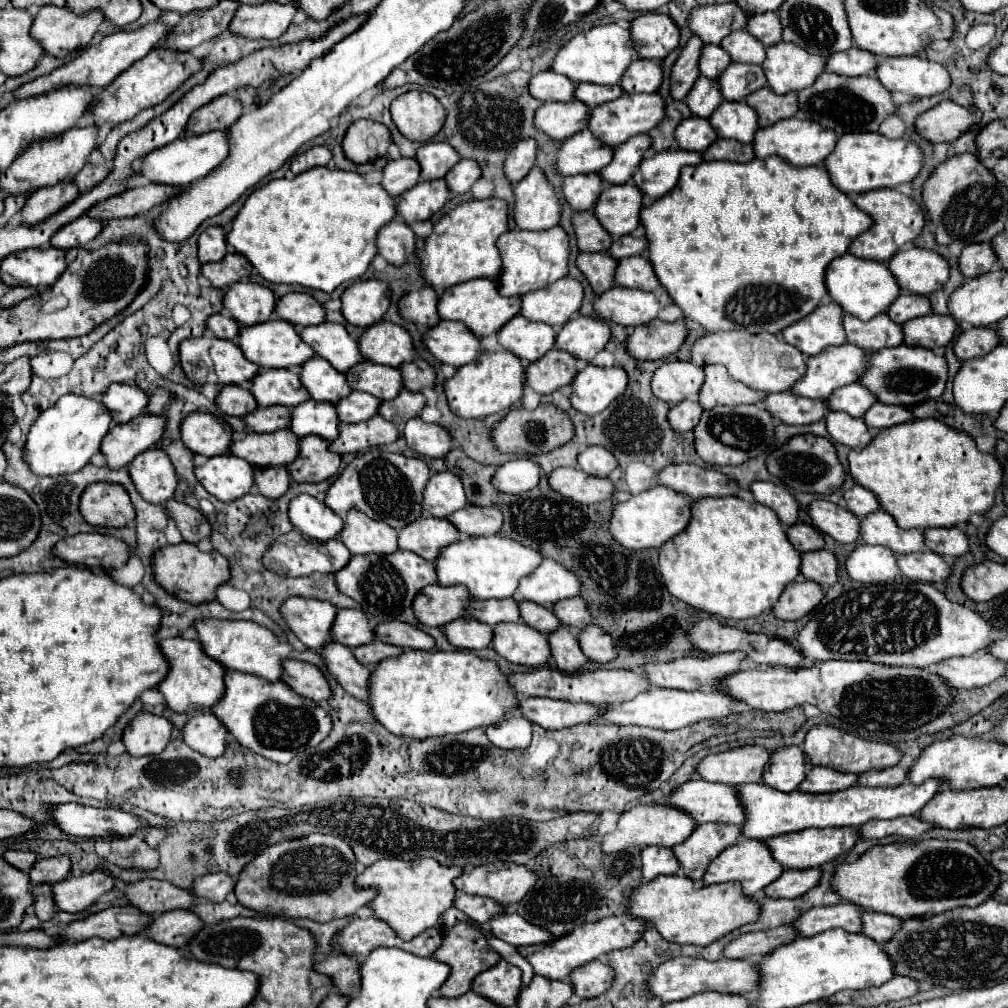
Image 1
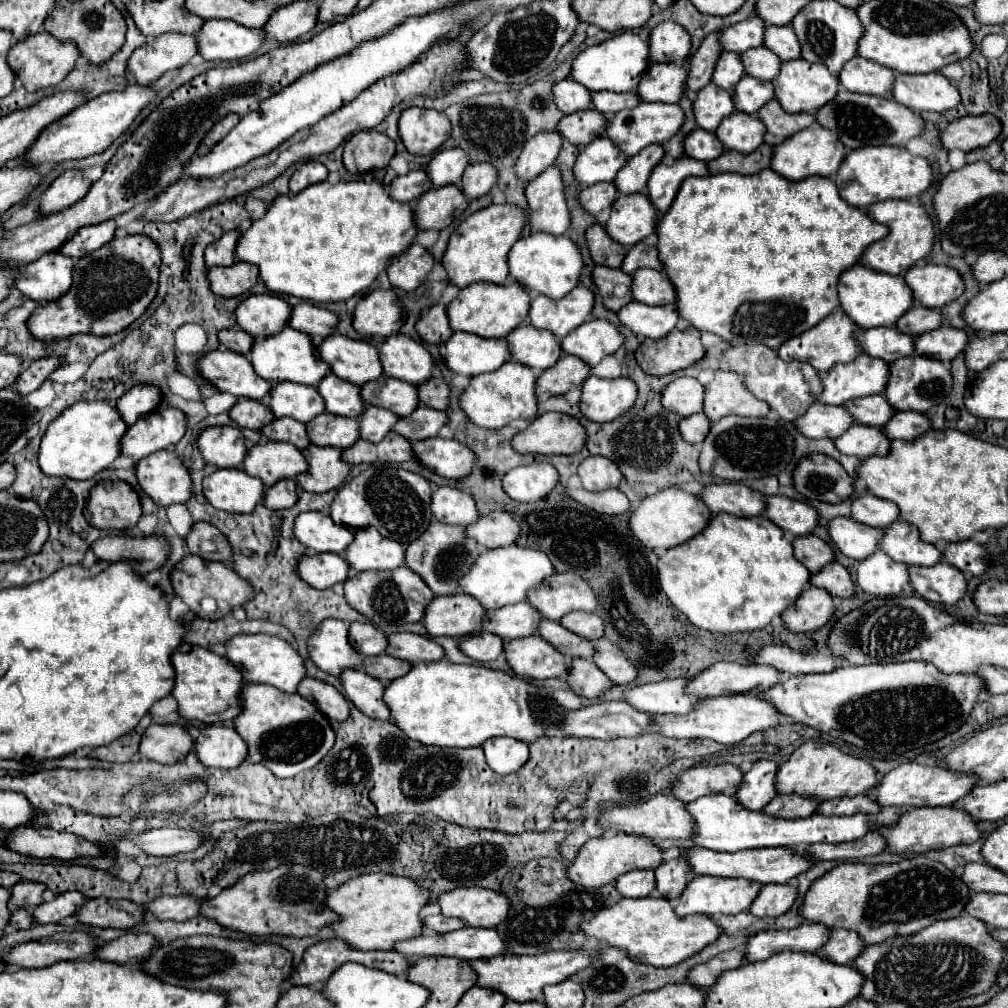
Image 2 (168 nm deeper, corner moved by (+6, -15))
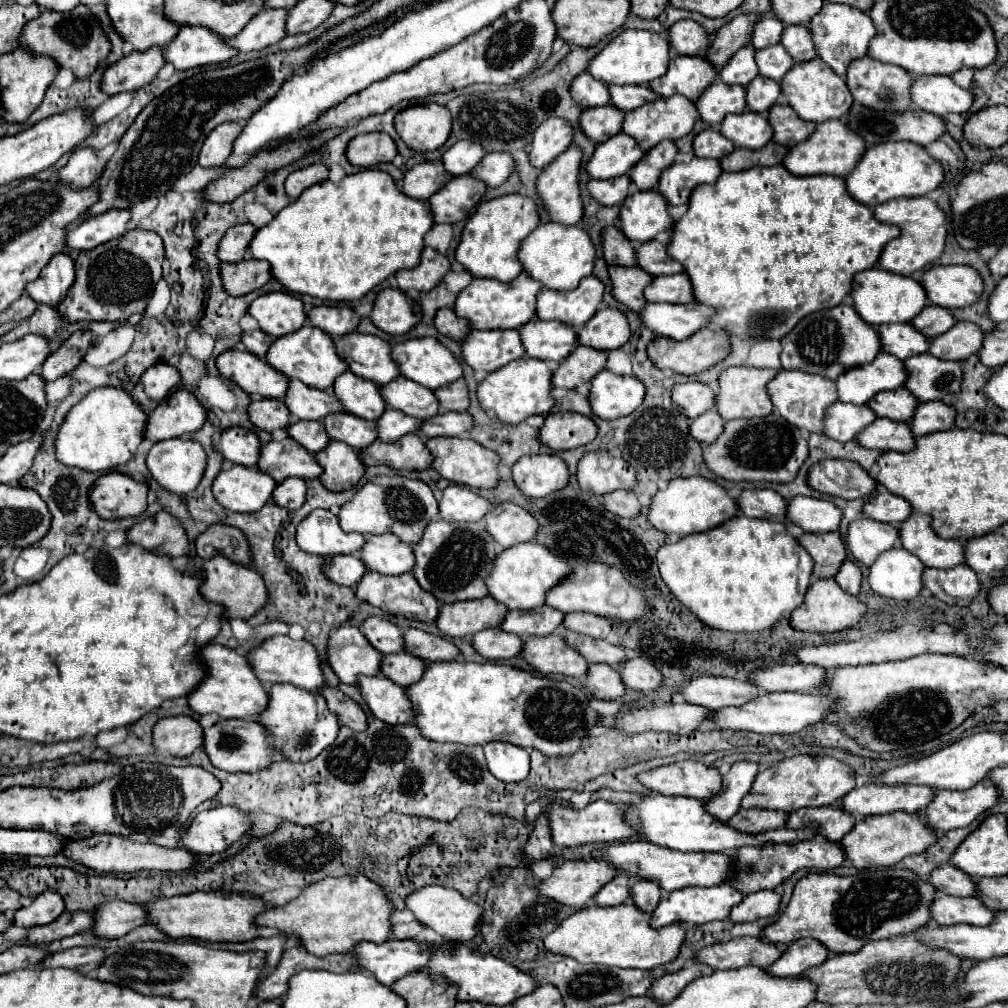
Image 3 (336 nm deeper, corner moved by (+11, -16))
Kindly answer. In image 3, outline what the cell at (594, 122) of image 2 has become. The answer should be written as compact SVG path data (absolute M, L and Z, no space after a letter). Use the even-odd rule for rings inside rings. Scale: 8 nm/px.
M612 104L598 106L598 108L586 108L580 116L582 130L596 144L620 134L622 122L624 122L624 112Z

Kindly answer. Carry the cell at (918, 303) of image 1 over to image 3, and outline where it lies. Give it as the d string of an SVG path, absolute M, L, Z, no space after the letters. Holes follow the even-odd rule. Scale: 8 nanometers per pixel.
M926 306L914 320L912 324L928 338L940 336L944 332L948 332L954 324L956 324L956 316L952 314L952 310L942 308L942 306Z

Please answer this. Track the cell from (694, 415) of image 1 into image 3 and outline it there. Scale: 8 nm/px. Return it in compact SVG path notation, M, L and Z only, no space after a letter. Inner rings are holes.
M714 408L692 420L690 426L690 434L702 444L712 444L712 440L716 440L716 436L720 436L722 430L724 430L724 420Z

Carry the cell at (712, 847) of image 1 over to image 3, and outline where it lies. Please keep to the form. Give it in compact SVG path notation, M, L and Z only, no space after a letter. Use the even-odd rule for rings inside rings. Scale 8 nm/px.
M638 880L630 892L634 906L646 914L652 914L656 910L656 904L660 902L660 894L662 894L660 886L650 880Z

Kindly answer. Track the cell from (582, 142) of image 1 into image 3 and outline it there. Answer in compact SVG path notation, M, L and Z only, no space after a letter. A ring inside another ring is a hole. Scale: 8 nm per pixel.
M616 134L596 146L596 152L590 158L586 170L590 178L616 178L632 170L634 164L638 164L644 156L646 152L636 144L636 140L632 140L632 136Z

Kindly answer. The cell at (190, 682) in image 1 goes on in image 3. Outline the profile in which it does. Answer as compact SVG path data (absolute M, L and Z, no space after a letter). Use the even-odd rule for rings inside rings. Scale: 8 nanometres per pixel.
M208 644L200 656L206 662L206 680L188 694L188 704L196 714L218 714L222 718L256 718L268 706L268 692L252 672L246 656L220 644Z

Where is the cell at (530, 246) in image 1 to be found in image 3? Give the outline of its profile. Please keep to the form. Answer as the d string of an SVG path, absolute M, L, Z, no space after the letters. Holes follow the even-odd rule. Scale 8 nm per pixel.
M546 222L528 234L520 246L520 260L524 270L550 290L574 290L578 282L592 274L596 248L588 238L588 232L580 226L562 226L556 222Z

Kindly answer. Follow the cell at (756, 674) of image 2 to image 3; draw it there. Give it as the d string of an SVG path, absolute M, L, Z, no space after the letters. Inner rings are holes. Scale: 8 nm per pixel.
M794 664L774 666L768 670L756 670L748 680L764 692L818 692L826 684L830 670L818 668L816 664Z

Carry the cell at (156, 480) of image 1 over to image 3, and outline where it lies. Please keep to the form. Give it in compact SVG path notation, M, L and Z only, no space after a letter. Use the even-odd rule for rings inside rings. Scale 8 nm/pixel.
M170 438L156 442L146 458L152 478L166 490L186 496L192 492L206 468L206 452L196 440Z

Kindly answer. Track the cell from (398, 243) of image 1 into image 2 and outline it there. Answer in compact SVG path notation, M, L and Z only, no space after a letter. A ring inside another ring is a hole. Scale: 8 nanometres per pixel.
M413 243L409 245L409 251L397 255L397 259L393 259L393 263L389 263L389 269L385 271L393 287L403 291L413 291L423 283L427 273L433 269L433 263L435 261L431 259L429 251Z

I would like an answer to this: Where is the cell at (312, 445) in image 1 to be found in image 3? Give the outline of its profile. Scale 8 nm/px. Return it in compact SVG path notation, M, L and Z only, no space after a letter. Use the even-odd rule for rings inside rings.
M330 442L322 452L316 454L316 460L324 468L320 480L332 492L354 488L366 472L360 452L344 442Z

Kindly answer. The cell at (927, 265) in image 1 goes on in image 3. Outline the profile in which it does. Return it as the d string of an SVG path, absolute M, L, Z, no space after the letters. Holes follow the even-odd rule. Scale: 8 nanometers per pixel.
M930 266L922 286L932 304L950 310L976 304L984 292L984 280L972 266Z

